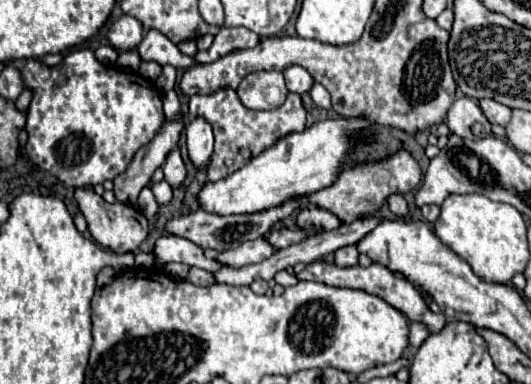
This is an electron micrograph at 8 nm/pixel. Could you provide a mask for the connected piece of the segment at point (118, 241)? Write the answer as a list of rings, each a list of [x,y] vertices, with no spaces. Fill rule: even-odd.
[[[75,188],[73,196],[89,224],[89,232],[93,240],[101,244],[103,248],[109,248],[113,252],[133,252],[147,238],[147,218],[139,210],[135,210],[131,204],[121,204],[121,202],[109,204],[105,202],[103,196],[95,194],[91,188]]]

